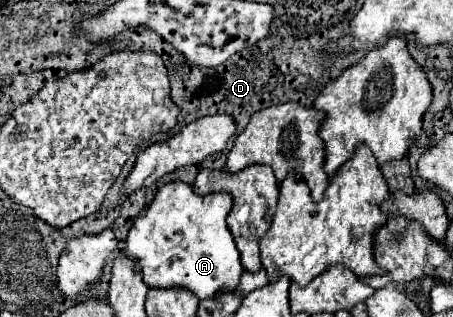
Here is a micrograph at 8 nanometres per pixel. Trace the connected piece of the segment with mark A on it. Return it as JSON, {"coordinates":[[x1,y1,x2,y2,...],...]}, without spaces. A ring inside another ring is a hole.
{"coordinates":[[182,180,164,184,152,204,132,220,124,252,138,262,136,270,142,272,144,282,152,288,188,288,200,300,212,298,220,290,234,290,242,264,236,242,226,226,230,210,232,198,224,190,200,196,192,184]]}

